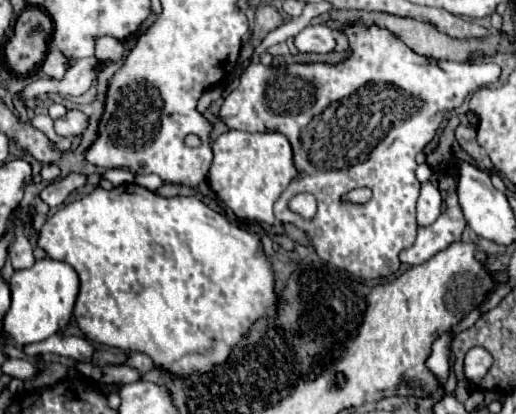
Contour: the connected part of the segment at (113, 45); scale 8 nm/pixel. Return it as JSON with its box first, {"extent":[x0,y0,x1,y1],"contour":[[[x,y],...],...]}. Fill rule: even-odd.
{"extent":[95,36,123,64],"contour":[[[105,36],[105,38],[97,38],[97,50],[95,50],[95,56],[99,58],[99,62],[101,64],[115,64],[115,62],[119,62],[121,58],[123,58],[123,44],[119,42],[119,40],[115,40],[115,38],[109,38],[109,36]]]}

